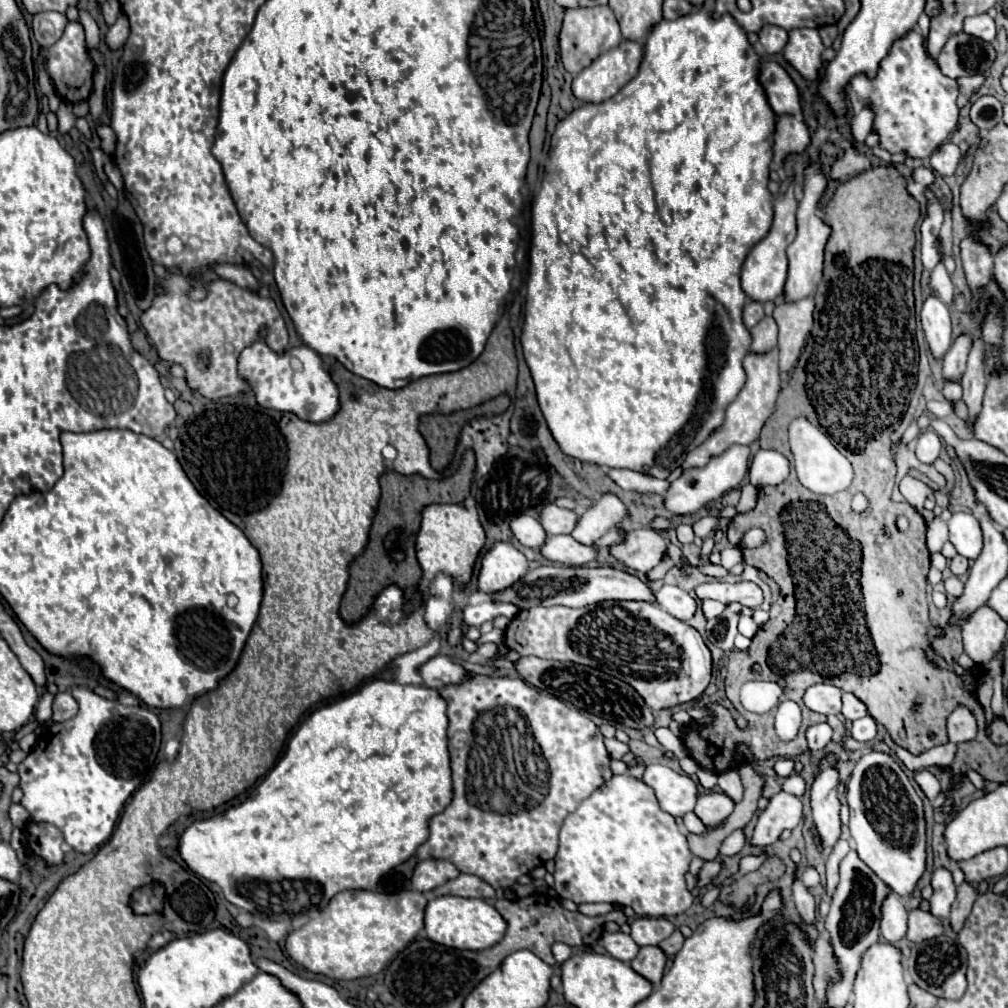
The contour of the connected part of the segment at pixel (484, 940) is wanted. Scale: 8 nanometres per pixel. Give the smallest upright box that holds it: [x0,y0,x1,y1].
[425,896,507,950]

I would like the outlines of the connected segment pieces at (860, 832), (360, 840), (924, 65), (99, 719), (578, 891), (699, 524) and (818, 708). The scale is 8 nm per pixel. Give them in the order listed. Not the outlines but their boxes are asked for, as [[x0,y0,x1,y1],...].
[[847,750,927,898],[179,680,453,920],[849,30,959,158],[17,688,161,854],[553,774,693,916],[693,516,718,539],[805,684,843,714]]

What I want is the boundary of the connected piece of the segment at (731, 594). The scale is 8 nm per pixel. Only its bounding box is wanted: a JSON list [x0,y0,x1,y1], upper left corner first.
[695,582,763,608]

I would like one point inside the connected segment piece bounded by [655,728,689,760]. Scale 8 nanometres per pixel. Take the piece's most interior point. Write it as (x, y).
(669, 741)

